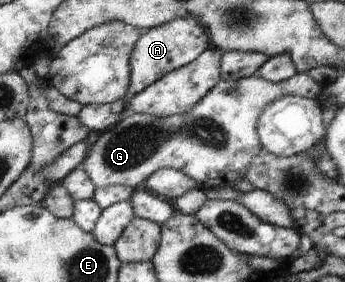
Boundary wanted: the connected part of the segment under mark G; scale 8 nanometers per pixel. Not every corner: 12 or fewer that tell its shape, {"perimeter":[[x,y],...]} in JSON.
{"perimeter":[[296,73],[219,80],[187,113],[128,113],[88,150],[98,187],[175,168],[234,188],[264,150],[263,109],[317,100]]}

